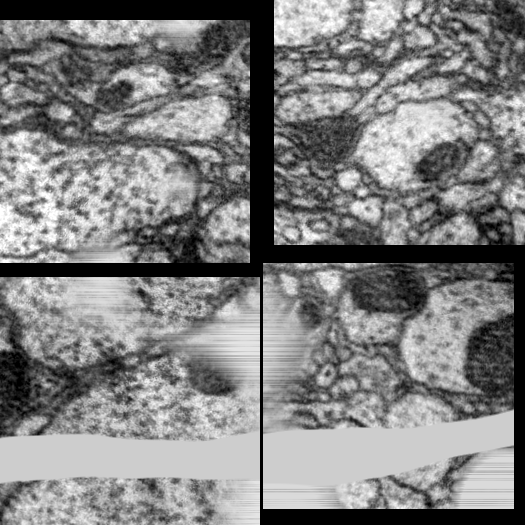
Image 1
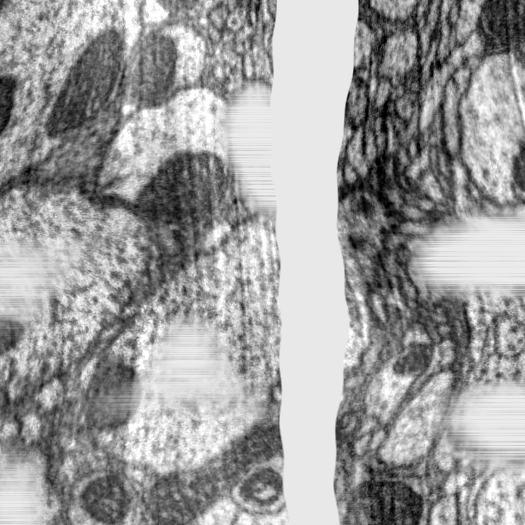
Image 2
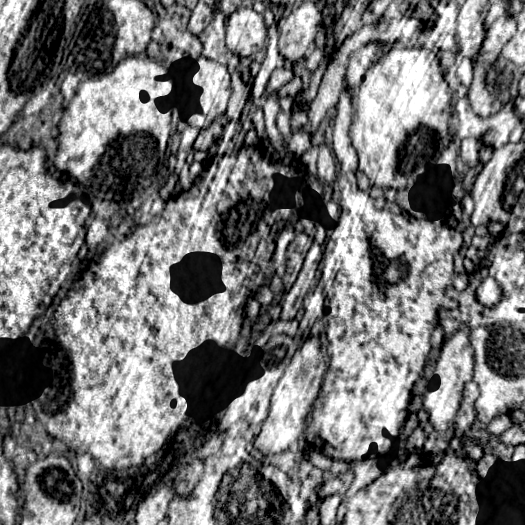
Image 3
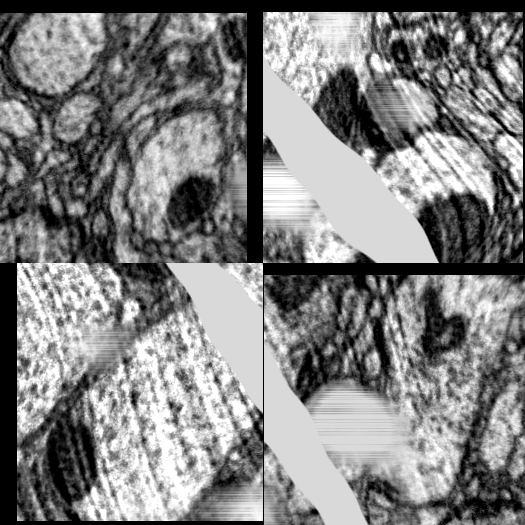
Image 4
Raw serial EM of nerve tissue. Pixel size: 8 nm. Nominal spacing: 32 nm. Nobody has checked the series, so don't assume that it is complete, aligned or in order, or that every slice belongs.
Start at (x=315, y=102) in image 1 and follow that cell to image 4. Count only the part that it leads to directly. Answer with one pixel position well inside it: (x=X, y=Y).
(x=177, y=58)

